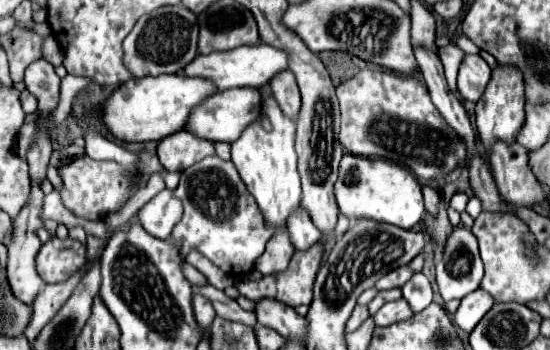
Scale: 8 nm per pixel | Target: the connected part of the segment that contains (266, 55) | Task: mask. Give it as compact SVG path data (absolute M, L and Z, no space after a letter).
M256 43L256 45L242 45L238 49L230 51L216 51L210 55L198 55L188 67L184 67L184 75L190 77L204 77L216 83L220 91L232 89L232 87L266 87L274 75L288 69L288 53L284 49L272 47L268 43Z

